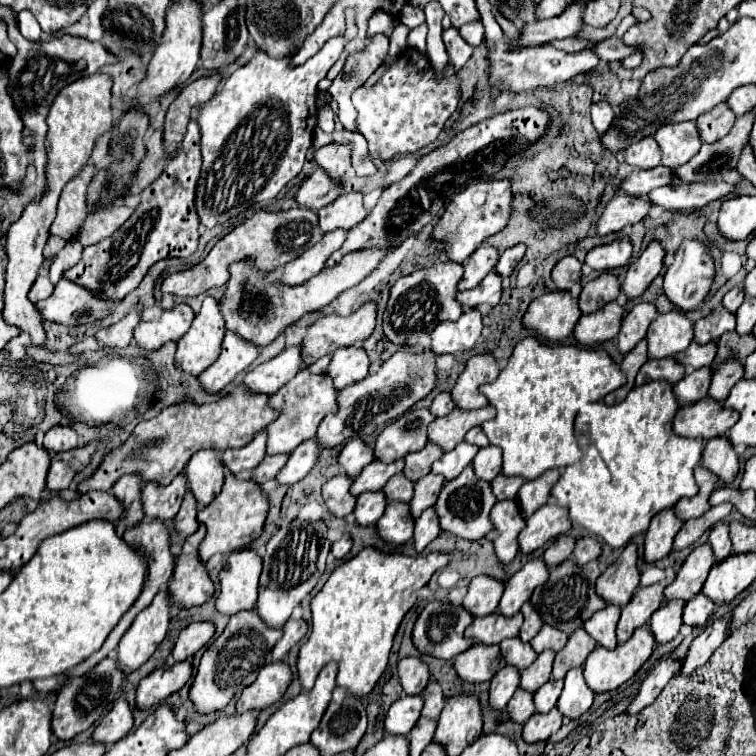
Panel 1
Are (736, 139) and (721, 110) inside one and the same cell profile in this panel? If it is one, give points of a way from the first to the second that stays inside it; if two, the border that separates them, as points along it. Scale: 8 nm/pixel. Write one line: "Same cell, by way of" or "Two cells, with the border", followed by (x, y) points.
Two cells, with the border (702, 143), (716, 142), (717, 140), (723, 138), (723, 136), (729, 134), (731, 128), (733, 128), (733, 126), (735, 125), (736, 119)

